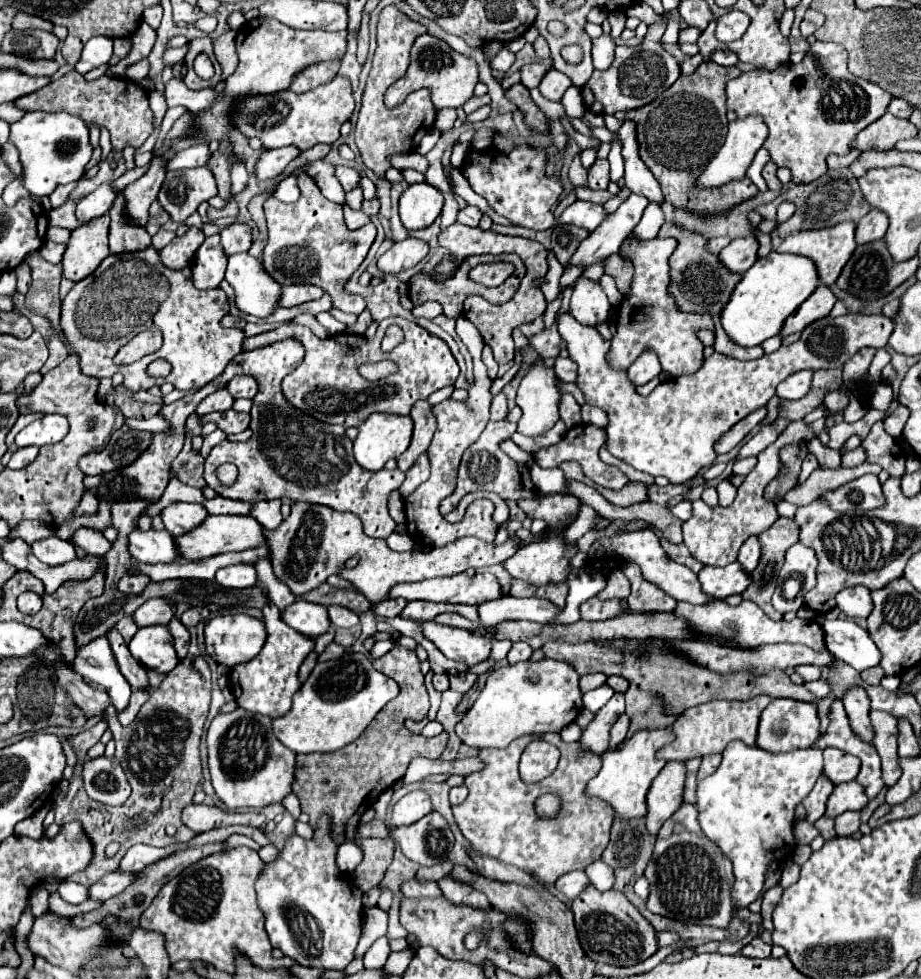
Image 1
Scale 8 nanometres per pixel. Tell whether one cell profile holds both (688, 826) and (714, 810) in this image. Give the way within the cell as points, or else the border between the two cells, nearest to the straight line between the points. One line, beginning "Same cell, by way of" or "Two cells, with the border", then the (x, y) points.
Two cells, with the border (695, 804), (699, 813), (698, 819), (703, 834), (710, 841), (714, 841), (722, 852)

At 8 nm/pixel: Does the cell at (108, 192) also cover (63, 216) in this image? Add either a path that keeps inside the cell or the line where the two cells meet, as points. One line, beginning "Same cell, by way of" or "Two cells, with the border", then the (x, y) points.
Two cells, with the border (77, 202), (75, 208), (75, 216), (77, 217), (77, 220), (79, 220), (79, 222), (82, 223)

